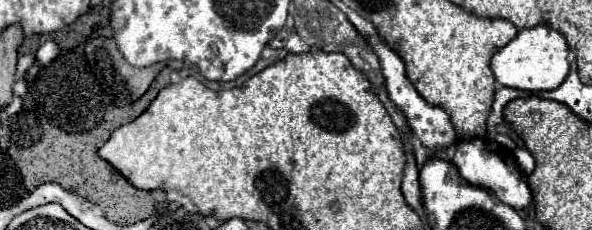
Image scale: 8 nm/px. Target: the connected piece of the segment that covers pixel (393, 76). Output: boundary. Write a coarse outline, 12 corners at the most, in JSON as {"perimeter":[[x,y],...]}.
{"perimeter":[[377,34],[389,100],[429,150],[457,142],[449,114],[419,96],[405,64]]}

